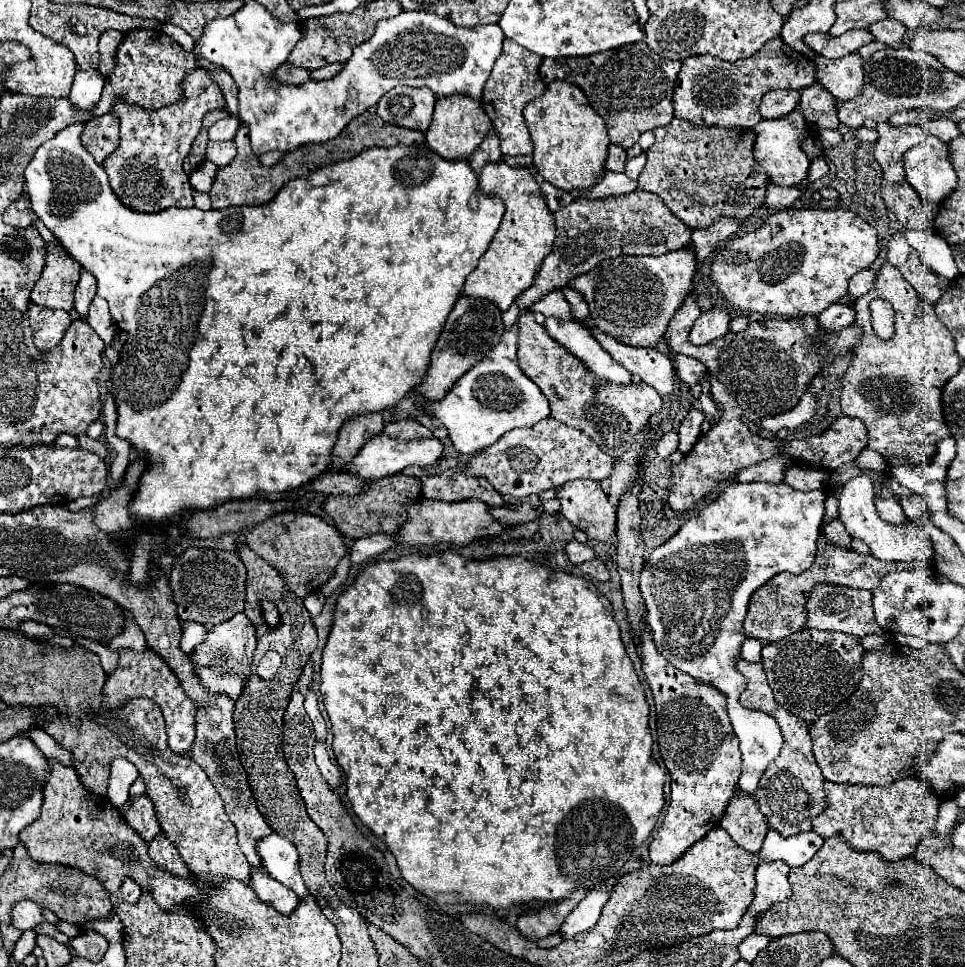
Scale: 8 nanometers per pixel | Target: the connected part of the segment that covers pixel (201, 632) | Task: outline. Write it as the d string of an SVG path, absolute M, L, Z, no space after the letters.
M187 622L183 625L181 649L183 651L194 651L196 645L204 643L206 633L208 633L208 629L204 625L197 622Z

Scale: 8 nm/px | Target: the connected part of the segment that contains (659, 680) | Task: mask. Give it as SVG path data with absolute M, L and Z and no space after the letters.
M650 629L640 637L642 669L656 703L656 733L660 755L670 771L670 803L662 827L654 833L648 847L650 859L656 865L676 861L692 843L702 839L710 829L720 825L722 813L734 793L740 777L740 749L732 731L726 699L710 685L700 685L680 669L672 667L656 653L650 639Z

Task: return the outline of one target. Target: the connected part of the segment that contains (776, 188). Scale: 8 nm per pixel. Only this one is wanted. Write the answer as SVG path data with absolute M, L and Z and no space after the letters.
M768 185L768 193L764 199L764 209L768 211L780 211L790 207L798 197L802 195L802 191L798 187L780 187L780 185Z

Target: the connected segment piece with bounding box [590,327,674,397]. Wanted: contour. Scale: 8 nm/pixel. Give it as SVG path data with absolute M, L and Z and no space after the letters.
M592 327L592 337L616 359L622 367L626 367L632 375L638 375L644 383L654 387L662 397L672 393L674 389L674 369L672 361L662 355L660 351L646 349L646 347L628 347L612 339L610 335L602 335L600 329Z

